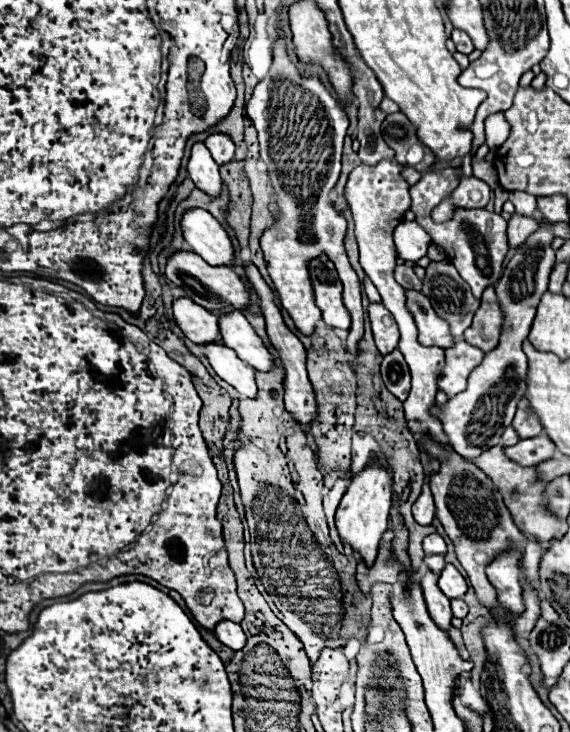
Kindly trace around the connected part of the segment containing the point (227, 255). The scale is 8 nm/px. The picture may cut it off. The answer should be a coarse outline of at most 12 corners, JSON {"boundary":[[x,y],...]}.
{"boundary":[[211,213],[183,215],[185,241],[209,265],[233,265],[233,243]]}

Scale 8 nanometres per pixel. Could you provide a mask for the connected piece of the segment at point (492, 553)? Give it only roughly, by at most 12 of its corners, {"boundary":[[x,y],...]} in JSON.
{"boundary":[[447,451],[431,493],[479,601],[525,541],[483,471]]}

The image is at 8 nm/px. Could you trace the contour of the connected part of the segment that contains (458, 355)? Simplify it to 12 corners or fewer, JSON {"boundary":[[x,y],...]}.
{"boundary":[[457,341],[445,351],[439,389],[451,399],[465,389],[483,351]]}

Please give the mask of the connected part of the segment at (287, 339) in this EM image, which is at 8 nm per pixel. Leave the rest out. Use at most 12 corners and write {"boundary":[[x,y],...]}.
{"boundary":[[251,263],[267,335],[285,367],[285,409],[309,435],[317,417],[303,343],[283,323],[275,295]]}

